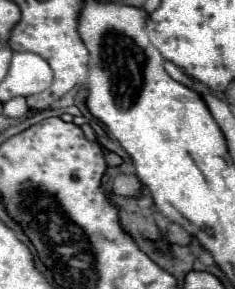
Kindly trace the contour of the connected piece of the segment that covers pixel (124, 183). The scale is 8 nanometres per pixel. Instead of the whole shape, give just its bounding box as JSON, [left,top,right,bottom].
[113,175,141,197]

